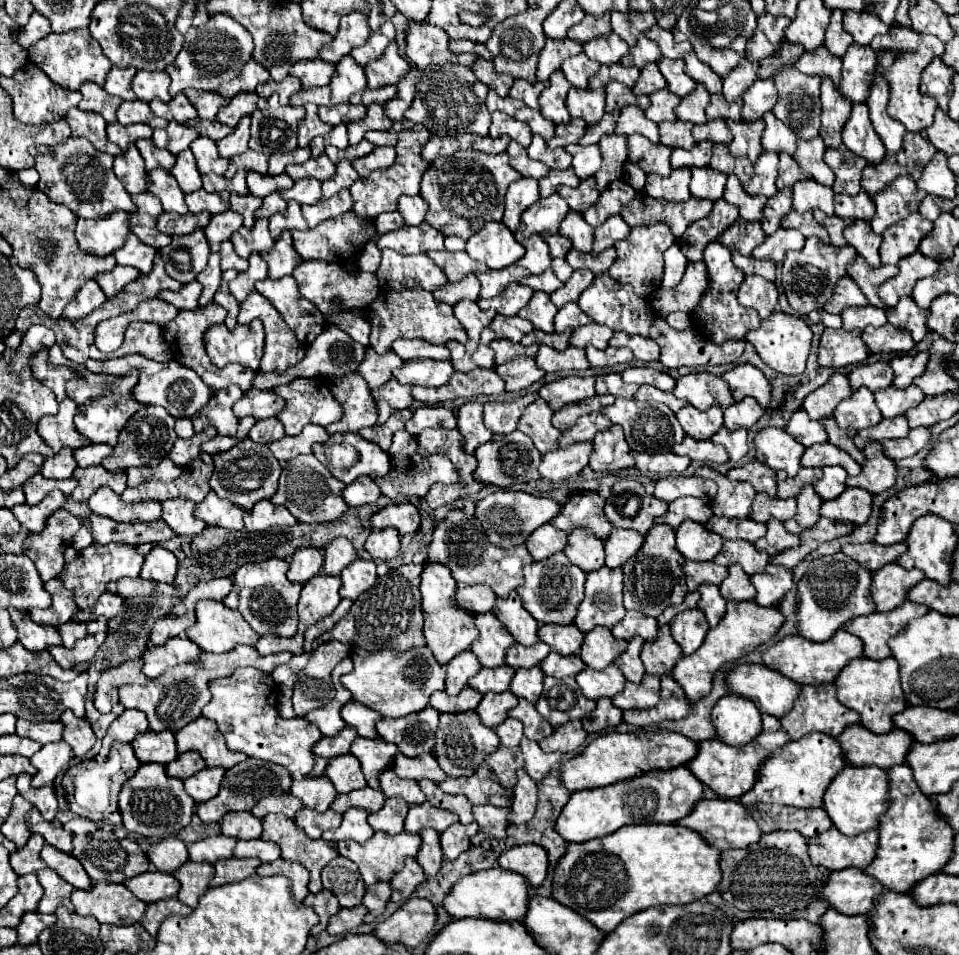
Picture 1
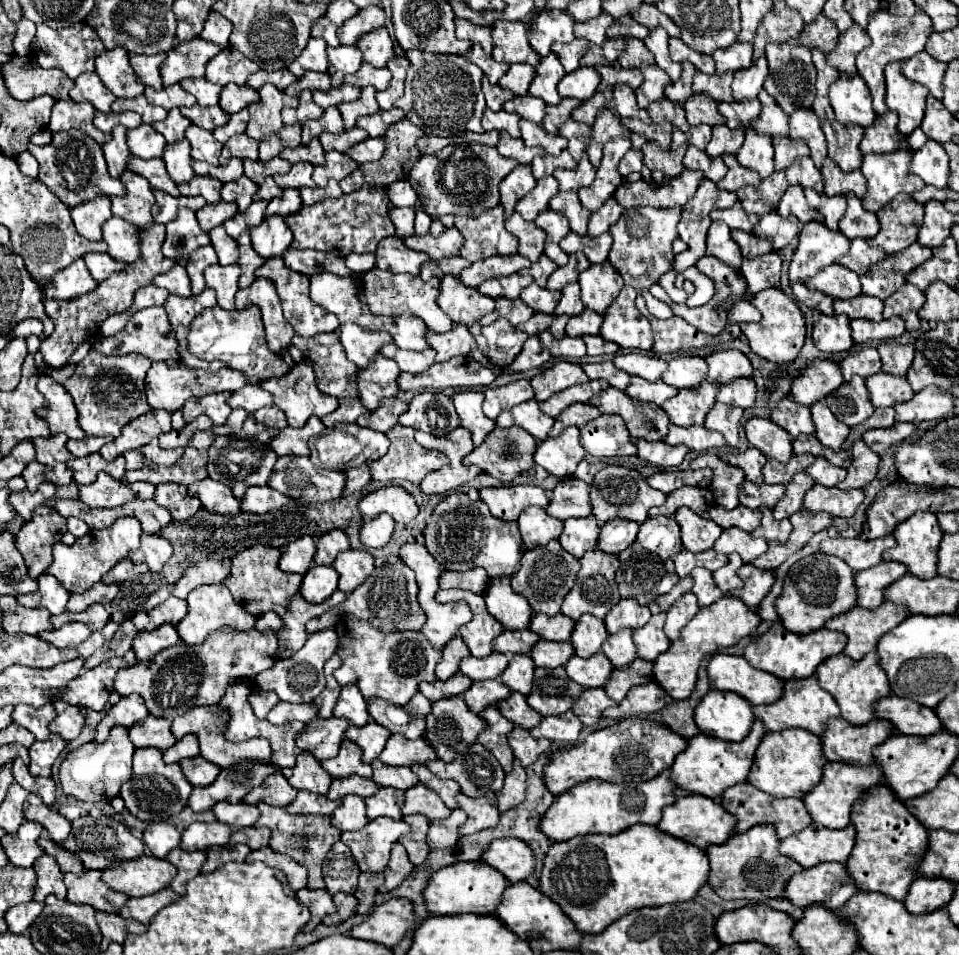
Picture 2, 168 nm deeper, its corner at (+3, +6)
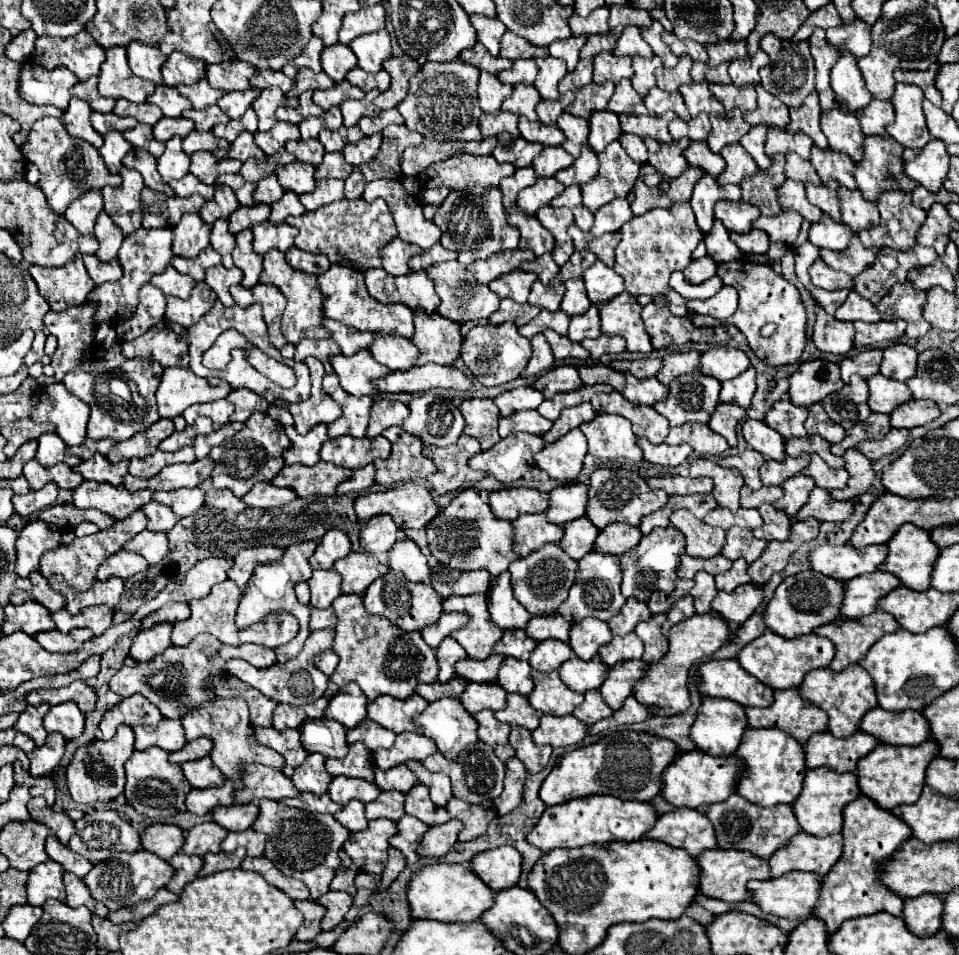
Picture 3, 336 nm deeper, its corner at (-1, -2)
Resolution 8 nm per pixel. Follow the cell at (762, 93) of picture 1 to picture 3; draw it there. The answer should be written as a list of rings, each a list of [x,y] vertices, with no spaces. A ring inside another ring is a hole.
[[[764,50],[756,52],[754,56],[748,56],[744,60],[732,60],[730,62],[730,78],[734,86],[742,86],[742,84],[760,84],[758,80],[758,70],[762,66],[768,64],[768,56]]]

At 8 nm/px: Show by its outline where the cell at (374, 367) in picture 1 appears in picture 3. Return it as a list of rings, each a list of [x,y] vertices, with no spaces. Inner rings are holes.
[[[322,318],[322,326],[326,330],[330,330],[330,338],[342,348],[342,352],[346,356],[352,356],[354,352],[362,350],[362,348],[368,348],[374,340],[374,334],[372,332],[362,332],[362,330],[356,330],[356,328],[350,328],[338,320],[330,320],[330,318]]]

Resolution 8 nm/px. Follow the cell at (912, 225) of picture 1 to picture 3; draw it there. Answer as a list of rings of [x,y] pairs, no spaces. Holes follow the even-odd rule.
[[[890,190],[878,198],[880,224],[860,230],[858,238],[864,246],[890,246],[906,250],[916,244],[916,232],[926,220],[926,212],[912,204],[910,192]]]

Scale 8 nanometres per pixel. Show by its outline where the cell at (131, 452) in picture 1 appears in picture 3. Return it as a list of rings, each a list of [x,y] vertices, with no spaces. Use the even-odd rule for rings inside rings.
[[[160,418],[156,424],[152,424],[150,428],[134,434],[132,438],[128,440],[122,440],[122,442],[116,442],[114,448],[108,452],[108,460],[112,464],[120,462],[120,460],[130,460],[130,458],[144,458],[144,456],[150,456],[158,444],[168,438],[170,434],[174,432],[174,422],[172,420],[166,420],[166,418]]]

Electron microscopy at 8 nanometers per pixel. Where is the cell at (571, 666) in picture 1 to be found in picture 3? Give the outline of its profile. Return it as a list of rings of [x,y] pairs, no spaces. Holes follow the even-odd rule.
[[[542,640],[530,654],[530,666],[538,672],[558,670],[572,656],[572,648],[560,640]]]

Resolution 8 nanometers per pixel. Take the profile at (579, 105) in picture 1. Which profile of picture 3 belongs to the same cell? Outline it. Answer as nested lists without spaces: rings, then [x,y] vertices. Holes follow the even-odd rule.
[[[594,58],[580,60],[578,66],[576,66],[576,70],[570,72],[570,74],[566,74],[566,78],[560,80],[560,84],[558,84],[560,94],[564,94],[568,90],[576,92],[578,88],[584,88],[586,84],[590,84],[592,82],[592,64],[594,64]]]

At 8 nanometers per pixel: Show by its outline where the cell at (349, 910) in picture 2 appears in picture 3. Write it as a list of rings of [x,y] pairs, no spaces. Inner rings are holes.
[[[330,890],[328,894],[320,896],[316,902],[326,908],[326,916],[322,918],[322,924],[320,924],[322,930],[332,930],[344,920],[344,914],[350,910],[352,896],[346,892],[332,892]]]

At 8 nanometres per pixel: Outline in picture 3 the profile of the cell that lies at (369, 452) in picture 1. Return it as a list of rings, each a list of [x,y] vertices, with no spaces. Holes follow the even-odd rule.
[[[384,436],[376,438],[332,438],[328,440],[322,450],[320,458],[332,462],[336,466],[344,466],[350,470],[362,468],[378,458],[390,456],[390,442]]]

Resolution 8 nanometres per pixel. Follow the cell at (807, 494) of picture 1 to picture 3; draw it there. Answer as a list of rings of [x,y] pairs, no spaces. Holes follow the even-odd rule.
[[[796,474],[796,476],[788,478],[786,484],[782,484],[784,496],[780,500],[776,500],[774,508],[786,512],[792,518],[806,504],[814,486],[816,486],[814,480],[810,476],[804,476],[804,474]]]

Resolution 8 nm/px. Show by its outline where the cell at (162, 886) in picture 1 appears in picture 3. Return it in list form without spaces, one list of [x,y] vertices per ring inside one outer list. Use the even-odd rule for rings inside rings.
[[[140,850],[140,852],[118,852],[110,858],[106,858],[104,862],[100,864],[94,864],[92,870],[82,878],[82,882],[86,884],[86,888],[90,890],[92,898],[102,902],[108,910],[118,910],[118,908],[126,908],[130,904],[138,904],[142,900],[150,900],[150,896],[154,896],[160,888],[164,888],[168,884],[168,880],[172,878],[174,874],[174,868],[146,852],[146,850]]]

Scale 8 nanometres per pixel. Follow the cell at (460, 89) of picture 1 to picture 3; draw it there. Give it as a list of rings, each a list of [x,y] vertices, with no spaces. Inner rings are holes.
[[[462,60],[426,62],[414,80],[410,80],[406,100],[398,104],[404,124],[410,130],[436,140],[482,140],[482,134],[478,132],[478,118],[482,114],[476,96],[478,72],[478,68]]]

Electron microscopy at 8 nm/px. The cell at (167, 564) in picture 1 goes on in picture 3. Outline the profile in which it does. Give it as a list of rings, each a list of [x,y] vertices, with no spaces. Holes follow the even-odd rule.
[[[150,530],[138,532],[138,536],[128,540],[124,546],[124,550],[132,550],[132,552],[138,552],[140,556],[144,556],[148,560],[148,564],[158,564],[158,560],[162,560],[162,556],[166,554],[166,548],[168,548],[166,534],[150,532]]]

